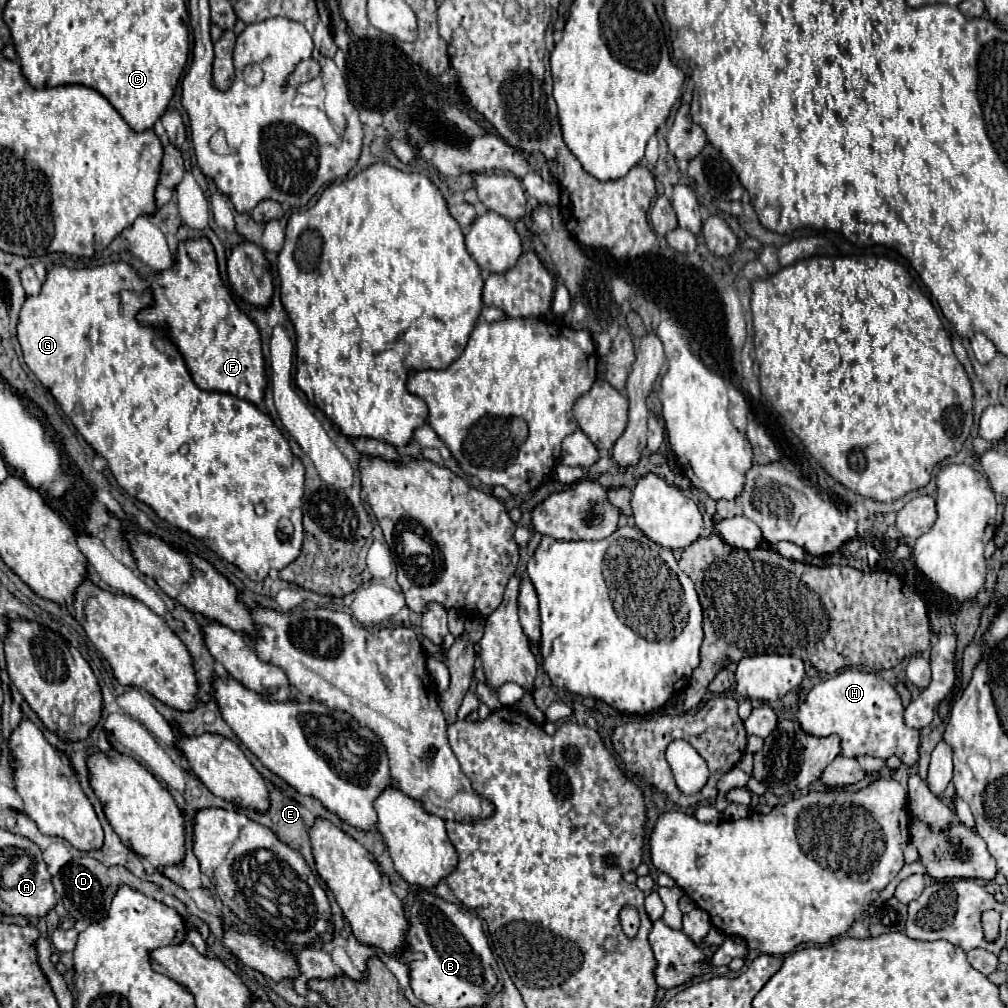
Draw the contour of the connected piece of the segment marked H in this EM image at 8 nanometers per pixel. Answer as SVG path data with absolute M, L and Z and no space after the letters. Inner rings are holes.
M844 670L834 678L818 682L800 702L794 720L810 736L836 734L842 740L842 754L856 758L868 754L880 760L898 756L904 764L918 760L918 730L904 724L904 708L898 692L878 674Z

